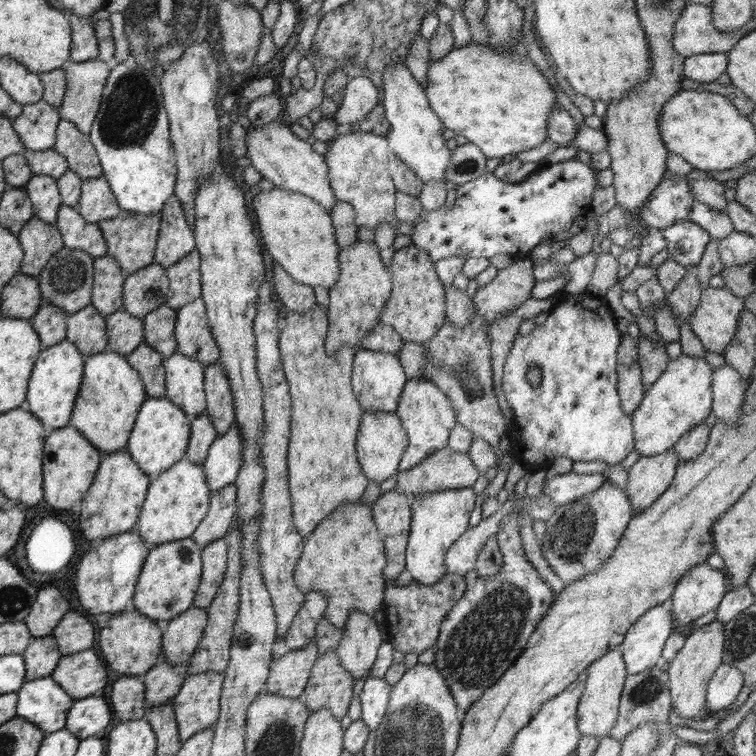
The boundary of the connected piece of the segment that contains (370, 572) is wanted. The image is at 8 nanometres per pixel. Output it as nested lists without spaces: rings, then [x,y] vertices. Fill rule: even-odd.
[[[357,500],[354,504],[340,504],[326,520],[320,524],[305,539],[303,551],[294,569],[296,586],[303,592],[321,592],[328,599],[325,618],[338,628],[345,627],[350,611],[362,611],[374,618],[378,609],[382,610],[385,578],[384,567],[387,566],[383,538],[374,524],[371,506],[364,500]]]

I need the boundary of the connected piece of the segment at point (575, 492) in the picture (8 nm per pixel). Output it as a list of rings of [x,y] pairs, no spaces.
[[[572,470],[547,478],[543,492],[557,505],[562,505],[595,491],[604,481],[608,481],[604,473],[578,474]]]

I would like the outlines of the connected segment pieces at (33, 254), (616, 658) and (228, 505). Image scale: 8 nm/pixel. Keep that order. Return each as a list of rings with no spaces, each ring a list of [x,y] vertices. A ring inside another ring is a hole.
[[[32,216],[17,235],[24,251],[19,272],[38,277],[41,269],[63,247],[63,238],[55,225]]]
[[[617,648],[598,660],[592,661],[585,668],[585,687],[580,697],[576,718],[582,735],[595,736],[599,740],[609,733],[619,715],[619,700],[625,678],[628,676],[622,654]]]
[[[235,484],[211,493],[208,514],[191,536],[198,546],[202,546],[202,549],[212,541],[223,538],[229,530],[230,524],[236,520],[236,499]]]

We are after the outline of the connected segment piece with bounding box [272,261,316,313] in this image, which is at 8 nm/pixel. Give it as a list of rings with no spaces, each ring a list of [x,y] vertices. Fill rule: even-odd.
[[[276,261],[273,262],[275,294],[287,311],[303,313],[316,304],[313,286],[296,282]]]

